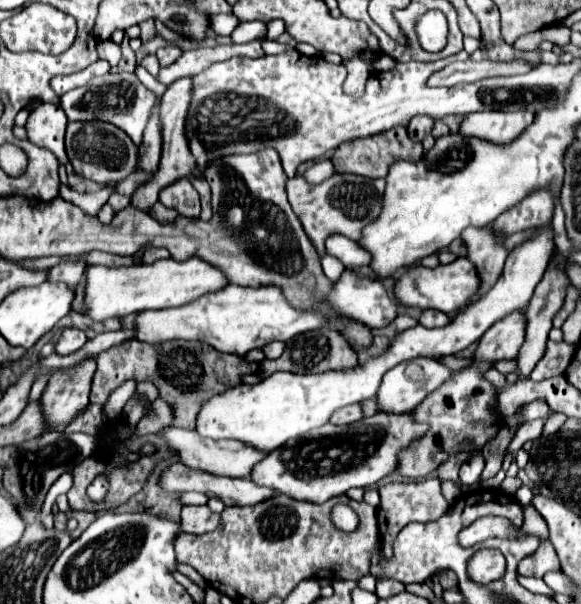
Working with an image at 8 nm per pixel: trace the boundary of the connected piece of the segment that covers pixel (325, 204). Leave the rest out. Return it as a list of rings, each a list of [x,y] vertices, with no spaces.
[[[334,174],[334,178],[324,180],[322,184],[316,184],[316,186],[308,184],[302,176],[294,176],[286,182],[286,194],[288,194],[292,210],[302,222],[306,236],[316,246],[318,254],[324,256],[326,254],[324,240],[330,234],[342,234],[350,240],[360,240],[362,228],[380,214],[384,186],[386,182],[382,178],[370,180],[370,178],[354,176],[354,174]]]

